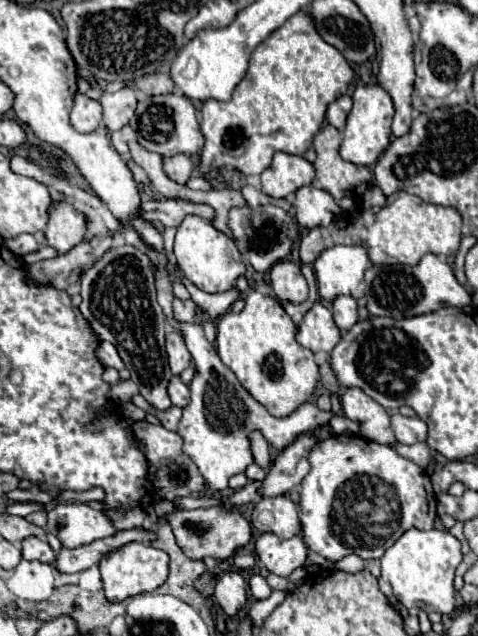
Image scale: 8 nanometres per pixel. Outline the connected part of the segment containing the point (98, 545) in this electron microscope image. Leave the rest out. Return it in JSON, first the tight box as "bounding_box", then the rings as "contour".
{"bounding_box":[54,529,154,573],"contour":[[[132,529],[132,531],[118,531],[116,535],[112,537],[106,537],[106,539],[98,539],[90,545],[82,545],[82,547],[76,547],[76,549],[68,549],[68,547],[62,547],[60,553],[56,555],[56,561],[54,561],[54,567],[62,573],[78,573],[78,571],[84,571],[88,567],[92,567],[92,563],[100,563],[100,559],[130,543],[130,541],[152,541],[154,539],[154,533],[152,531],[144,531],[144,529]]]}

